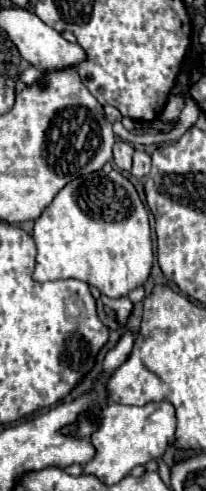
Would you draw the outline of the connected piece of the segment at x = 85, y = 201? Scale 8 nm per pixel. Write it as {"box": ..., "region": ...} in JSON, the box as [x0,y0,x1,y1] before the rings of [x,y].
{"box":[32,171,152,297],"region":[[[96,171],[70,181],[34,221],[32,237],[36,241],[36,269],[38,283],[56,279],[80,279],[94,285],[102,295],[122,297],[128,291],[144,285],[152,269],[152,239],[148,225],[148,211],[138,197],[134,185],[118,171]]]}

